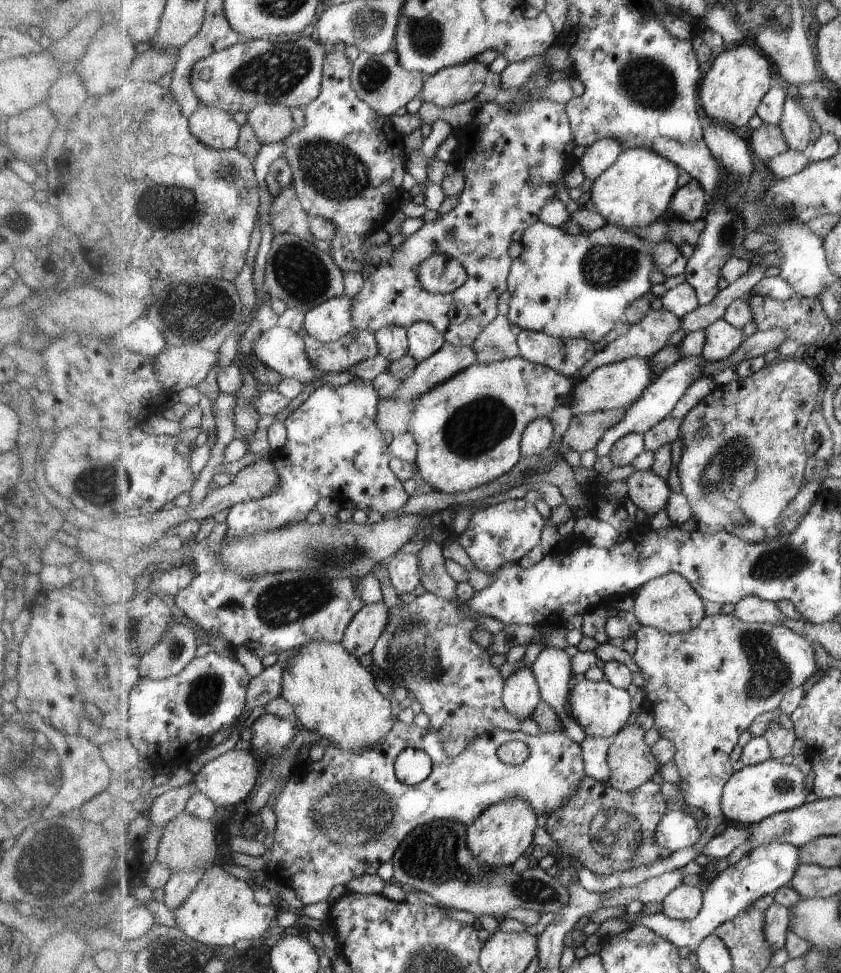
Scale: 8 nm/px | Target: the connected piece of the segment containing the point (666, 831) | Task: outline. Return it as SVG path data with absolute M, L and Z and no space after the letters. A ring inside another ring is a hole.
M687 809L671 810L661 820L655 838L657 844L671 853L695 846L701 838L699 820L690 816Z

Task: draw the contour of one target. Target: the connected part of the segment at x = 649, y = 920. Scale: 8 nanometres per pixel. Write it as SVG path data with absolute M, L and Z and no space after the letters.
M773 842L756 847L752 852L731 863L722 873L713 875L711 884L707 890L703 890L705 900L701 913L691 921L671 919L663 912L643 916L633 916L632 922L636 925L643 925L656 934L662 936L669 942L674 943L678 948L687 947L690 951L696 952L701 942L710 935L716 933L717 928L727 922L734 920L740 913L749 906L753 906L755 900L769 894L774 895L779 888L786 887L793 881L801 863L801 848L785 842Z

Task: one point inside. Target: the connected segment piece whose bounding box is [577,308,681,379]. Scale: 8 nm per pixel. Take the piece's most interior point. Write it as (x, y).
(646, 339)

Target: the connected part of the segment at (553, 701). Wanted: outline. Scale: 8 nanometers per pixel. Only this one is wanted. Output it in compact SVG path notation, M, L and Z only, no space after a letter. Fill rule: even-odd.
M547 647L540 652L531 670L537 676L542 701L549 704L559 714L564 724L564 730L573 742L585 742L587 734L567 710L573 688L573 670L571 656L566 650Z

